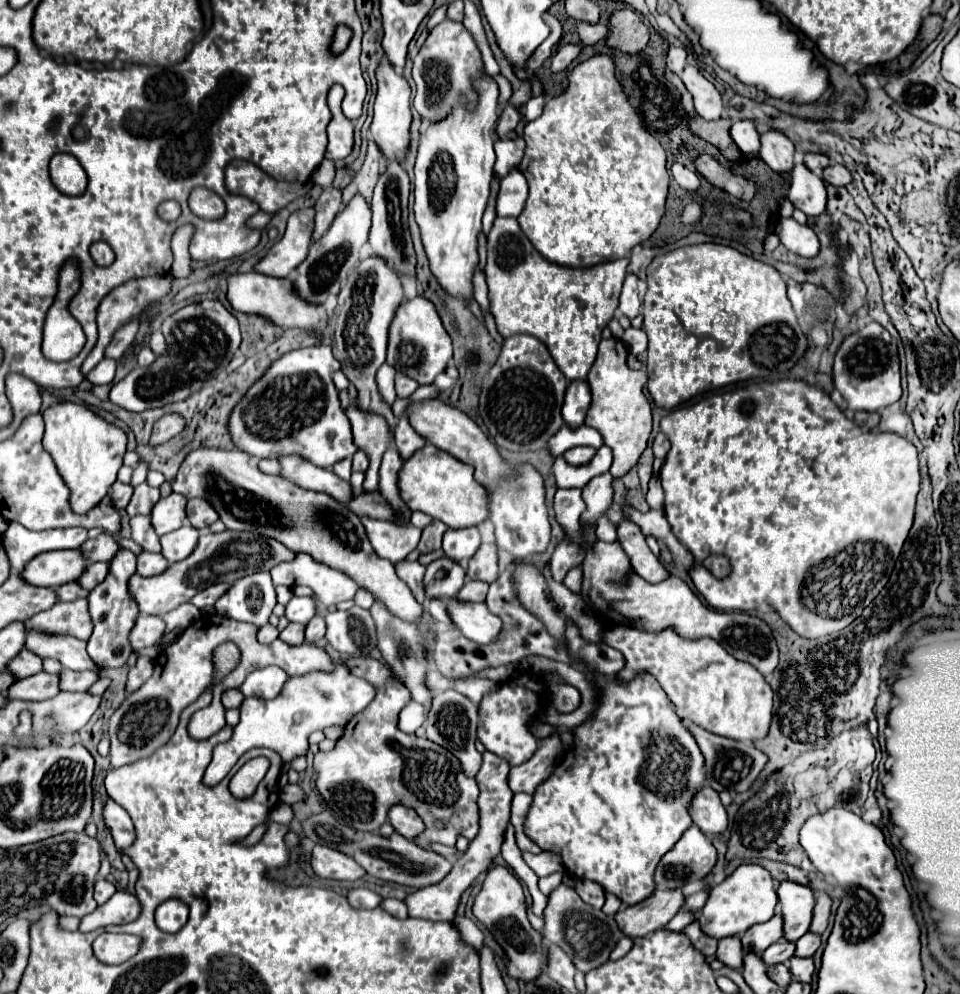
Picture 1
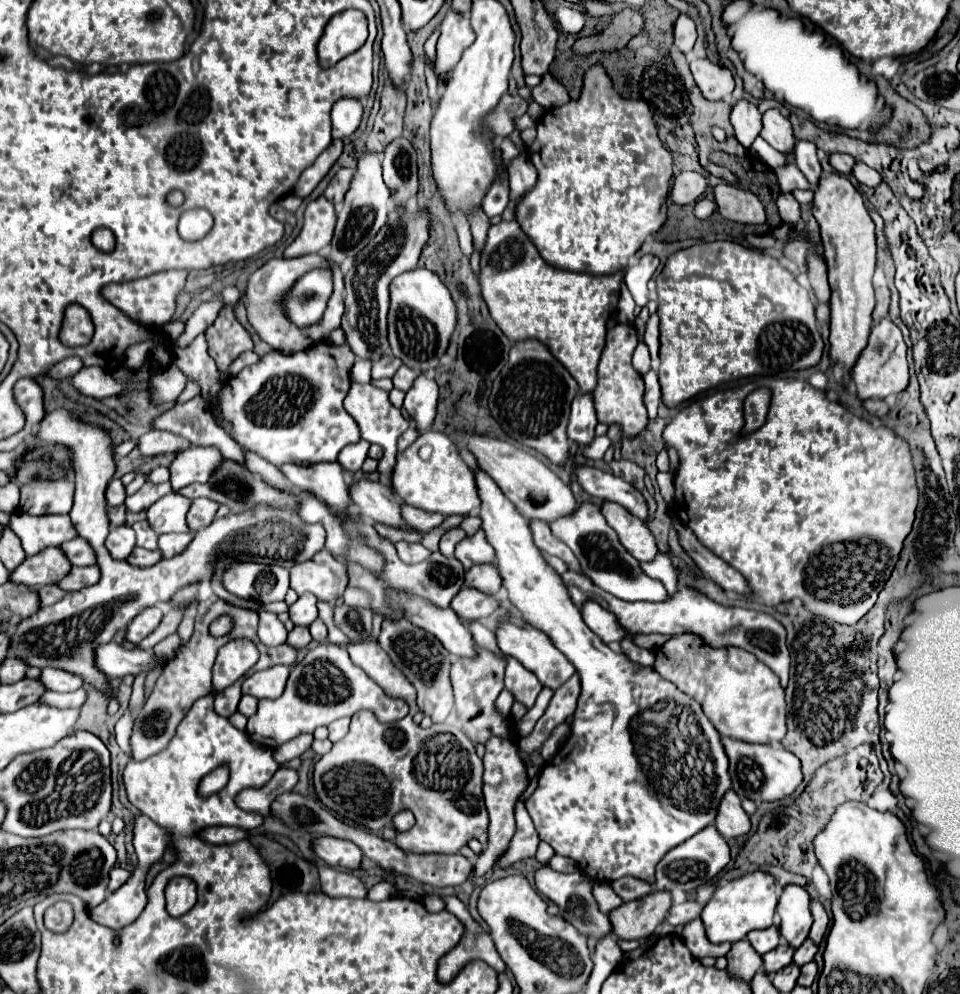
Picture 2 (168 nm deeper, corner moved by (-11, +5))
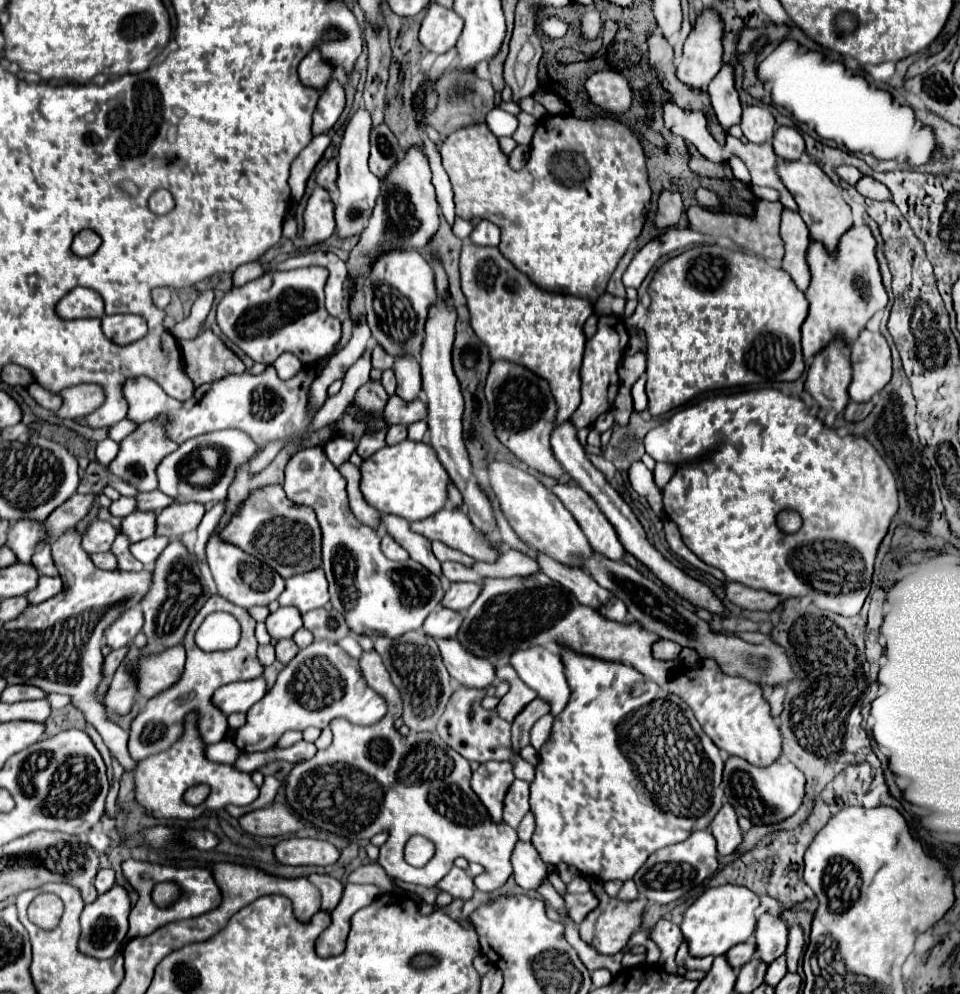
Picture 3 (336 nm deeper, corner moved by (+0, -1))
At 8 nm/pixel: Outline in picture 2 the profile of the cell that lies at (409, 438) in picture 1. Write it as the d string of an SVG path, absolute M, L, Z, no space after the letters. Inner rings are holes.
M421 374L405 396L405 410L415 422L419 434L431 428L435 420L435 406L437 406L437 384L435 380L429 380L425 378L425 374Z

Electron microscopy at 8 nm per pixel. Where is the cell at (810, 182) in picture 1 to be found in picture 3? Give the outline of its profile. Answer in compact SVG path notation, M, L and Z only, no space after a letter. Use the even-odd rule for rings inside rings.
M778 126L772 138L772 146L782 160L800 160L804 154L804 138L790 126Z

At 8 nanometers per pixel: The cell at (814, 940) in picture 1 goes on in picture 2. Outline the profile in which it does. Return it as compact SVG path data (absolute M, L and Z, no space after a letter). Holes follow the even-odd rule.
M805 940L805 942L795 950L793 962L795 962L797 966L803 966L803 964L807 964L807 962L811 962L811 960L815 958L817 950L819 950L819 948L817 948L815 944L811 944L811 940Z

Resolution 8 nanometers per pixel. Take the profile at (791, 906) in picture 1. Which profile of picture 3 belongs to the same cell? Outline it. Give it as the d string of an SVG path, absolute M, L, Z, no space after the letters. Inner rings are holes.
M764 914L758 918L754 936L756 936L756 954L760 956L762 962L770 964L786 950L788 926L784 920Z

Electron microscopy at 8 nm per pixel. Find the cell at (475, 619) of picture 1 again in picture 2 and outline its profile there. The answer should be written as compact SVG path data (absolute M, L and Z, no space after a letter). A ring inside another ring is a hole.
M501 612L495 620L493 632L495 632L497 646L501 648L501 652L517 658L527 670L531 670L539 678L543 686L549 686L555 690L575 674L575 666L551 644L545 632L539 632L535 626L527 624L517 612Z

